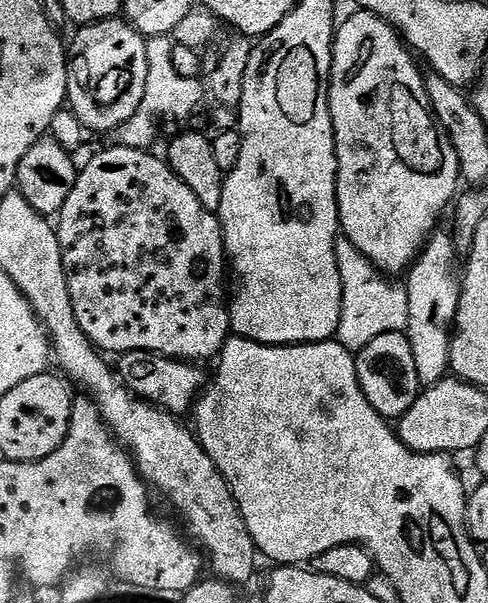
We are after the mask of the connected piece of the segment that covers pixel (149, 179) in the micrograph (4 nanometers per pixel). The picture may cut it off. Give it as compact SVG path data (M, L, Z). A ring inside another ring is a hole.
M115 145L100 151L88 164L79 168L74 189L70 189L70 197L66 197L66 205L62 205L54 226L56 236L62 249L62 265L66 269L70 301L74 305L74 317L78 317L78 325L86 333L86 337L101 352L116 351L150 351L153 355L165 355L168 359L185 361L215 360L224 349L224 342L230 338L230 303L224 300L224 271L226 275L226 252L224 250L224 234L215 211L207 211L190 193L190 188L177 177L163 158L151 155L151 150L143 147L125 147Z

